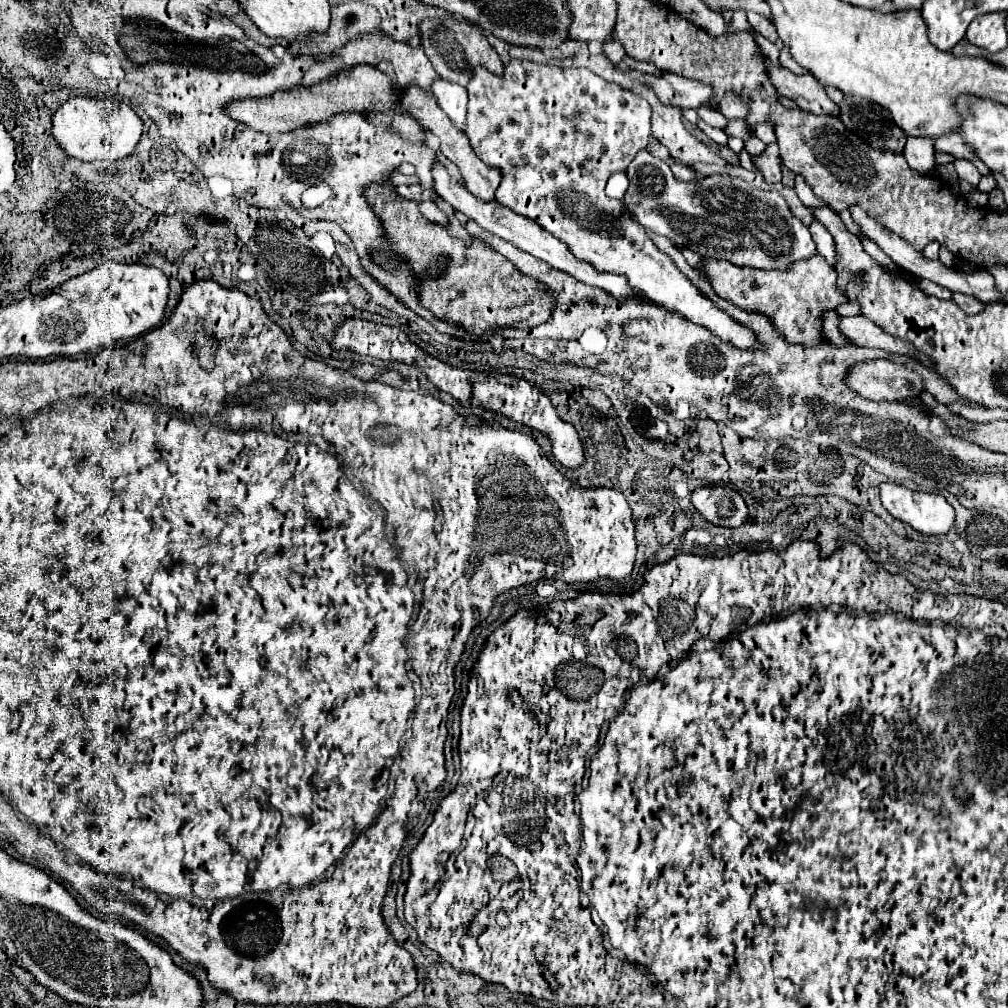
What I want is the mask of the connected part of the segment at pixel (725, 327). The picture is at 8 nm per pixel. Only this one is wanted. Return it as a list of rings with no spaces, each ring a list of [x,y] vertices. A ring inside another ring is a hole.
[[[513,59],[504,67],[503,75],[493,75],[485,67],[475,67],[471,81],[467,83],[467,137],[479,159],[501,171],[501,185],[495,191],[495,199],[535,219],[543,229],[563,239],[569,249],[583,261],[593,263],[601,271],[617,273],[641,291],[649,301],[667,309],[679,311],[689,321],[711,329],[723,341],[741,349],[761,349],[763,345],[747,327],[739,327],[727,313],[723,313],[713,301],[699,293],[697,287],[675,267],[671,257],[655,247],[647,237],[647,231],[623,211],[623,199],[609,199],[605,195],[607,179],[615,171],[625,171],[637,151],[645,149],[651,135],[651,105],[629,89],[617,83],[609,83],[603,77],[587,69],[561,69],[551,65],[539,65],[531,61]]]

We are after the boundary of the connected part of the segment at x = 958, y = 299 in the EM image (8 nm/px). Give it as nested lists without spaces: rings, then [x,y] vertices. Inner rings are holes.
[[[955,293],[955,295],[953,295],[953,301],[955,301],[965,313],[979,313],[979,311],[983,311],[983,307],[987,307],[985,303],[979,303],[979,299],[969,297],[969,295],[963,295],[963,293]]]

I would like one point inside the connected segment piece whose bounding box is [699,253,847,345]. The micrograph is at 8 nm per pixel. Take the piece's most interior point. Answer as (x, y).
(794, 301)

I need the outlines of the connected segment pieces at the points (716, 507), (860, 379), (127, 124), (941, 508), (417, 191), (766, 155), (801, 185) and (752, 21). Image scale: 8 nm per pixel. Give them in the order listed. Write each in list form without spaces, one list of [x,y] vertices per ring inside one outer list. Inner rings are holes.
[[[697,487],[691,493],[691,505],[719,527],[739,527],[747,519],[747,505],[731,487]]]
[[[889,359],[855,363],[847,375],[847,385],[873,401],[901,401],[925,391],[925,383],[915,371]]]
[[[69,97],[53,115],[53,137],[67,155],[81,161],[109,161],[129,155],[143,133],[143,121],[125,103],[93,97]]]
[[[881,483],[881,503],[885,509],[923,535],[947,533],[955,523],[955,509],[941,493],[911,491],[897,483]]]
[[[399,185],[396,187],[396,192],[403,198],[409,201],[426,201],[433,200],[436,197],[436,192],[433,190],[425,190],[420,185]]]
[[[777,143],[767,145],[767,149],[762,155],[751,155],[751,161],[753,161],[755,167],[761,171],[761,175],[765,175],[765,179],[767,179],[769,183],[782,180],[782,159]]]
[[[797,174],[795,179],[795,190],[799,197],[799,199],[802,201],[802,203],[807,207],[822,207],[822,206],[828,206],[828,204],[817,198],[812,189],[809,186],[805,186],[806,182],[802,175]]]
[[[749,11],[749,13],[747,13],[747,21],[749,21],[749,25],[751,25],[755,31],[759,31],[765,39],[769,39],[771,43],[777,41],[777,31],[775,31],[775,27],[771,25],[771,21],[769,21],[765,15]]]

